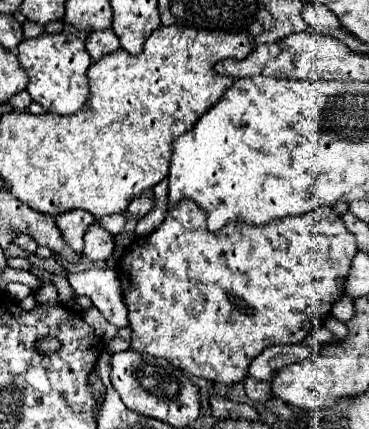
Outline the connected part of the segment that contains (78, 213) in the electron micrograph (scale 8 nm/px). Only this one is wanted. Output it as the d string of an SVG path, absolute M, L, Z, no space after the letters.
M68 210L60 216L56 216L56 226L60 228L60 234L64 236L66 244L74 250L74 252L82 252L84 246L84 232L90 224L94 224L96 218L84 210Z

